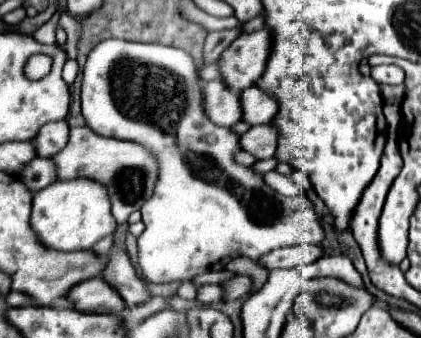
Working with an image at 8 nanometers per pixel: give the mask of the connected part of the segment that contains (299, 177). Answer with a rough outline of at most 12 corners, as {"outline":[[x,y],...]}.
{"outline":[[294,170],[290,178],[304,194],[312,190],[308,174]]}

